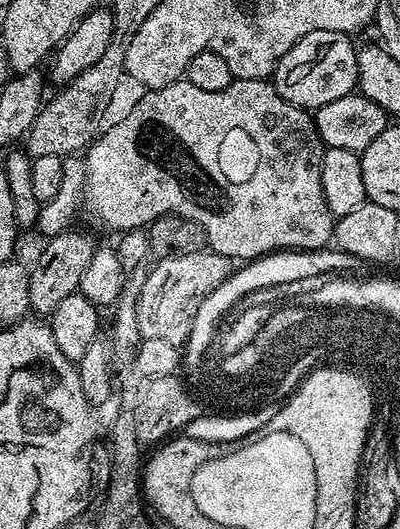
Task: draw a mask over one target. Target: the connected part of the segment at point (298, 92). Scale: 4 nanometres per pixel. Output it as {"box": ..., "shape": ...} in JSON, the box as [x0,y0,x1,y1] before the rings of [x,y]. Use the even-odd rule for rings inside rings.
{"box":[273,31,359,109],"shape":[[[346,31],[305,33],[275,66],[273,82],[279,96],[298,107],[314,109],[352,94],[359,86],[359,53],[351,39]]]}

